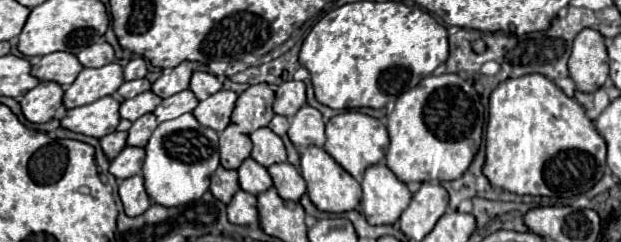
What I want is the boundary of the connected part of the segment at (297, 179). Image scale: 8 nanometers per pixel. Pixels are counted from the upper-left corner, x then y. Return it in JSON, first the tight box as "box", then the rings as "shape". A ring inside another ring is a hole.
{"box":[267,162,307,202],"shape":[[[281,162],[281,164],[273,164],[267,168],[271,178],[273,178],[273,186],[277,188],[279,196],[283,200],[291,200],[291,202],[299,202],[299,198],[307,192],[305,190],[305,180],[301,178],[299,170],[295,166],[291,166],[289,162]]]}

